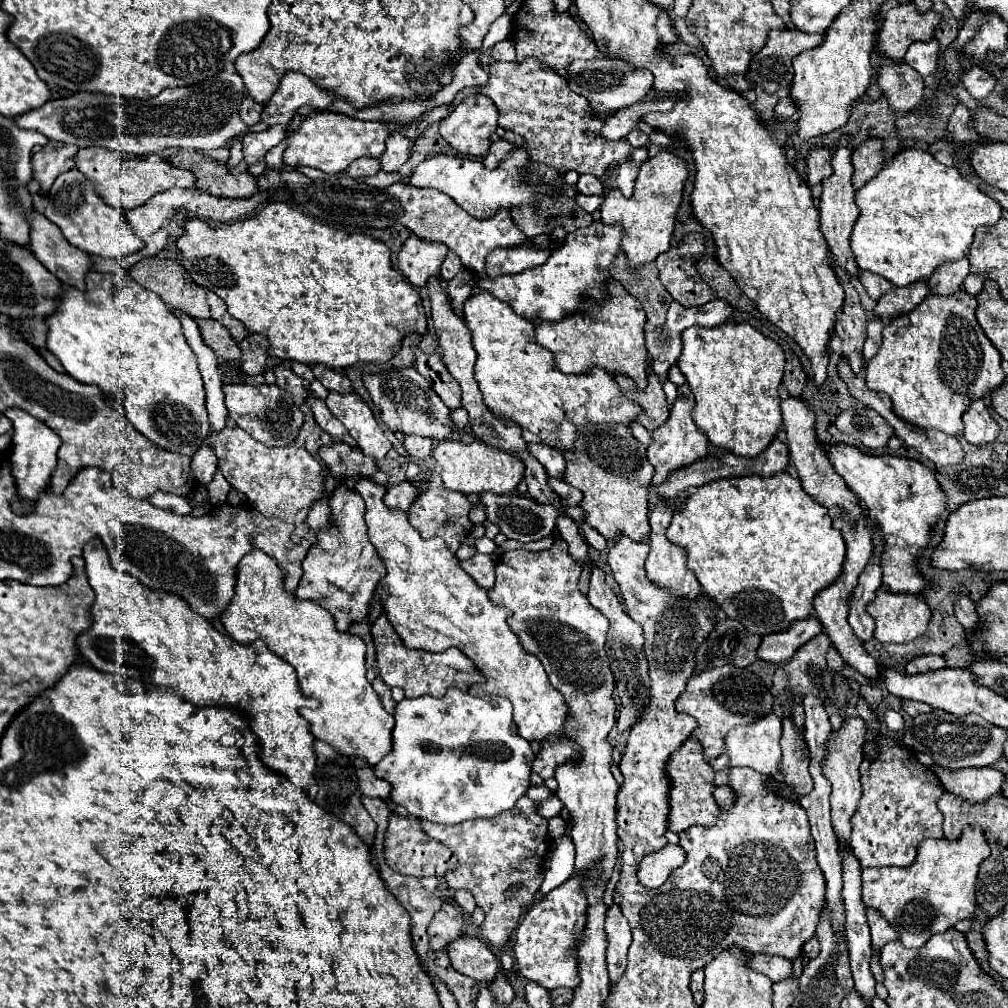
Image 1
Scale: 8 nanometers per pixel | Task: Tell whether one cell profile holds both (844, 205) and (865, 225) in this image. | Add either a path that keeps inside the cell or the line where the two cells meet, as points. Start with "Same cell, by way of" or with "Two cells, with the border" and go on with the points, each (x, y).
Two cells, with the border (856, 190), (856, 204), (860, 213), (850, 236), (850, 246), (860, 270)

